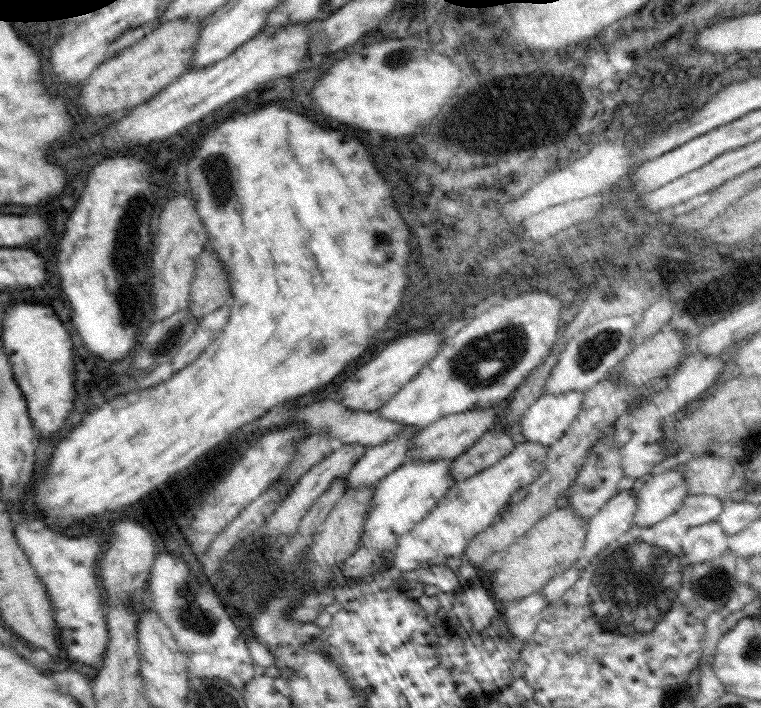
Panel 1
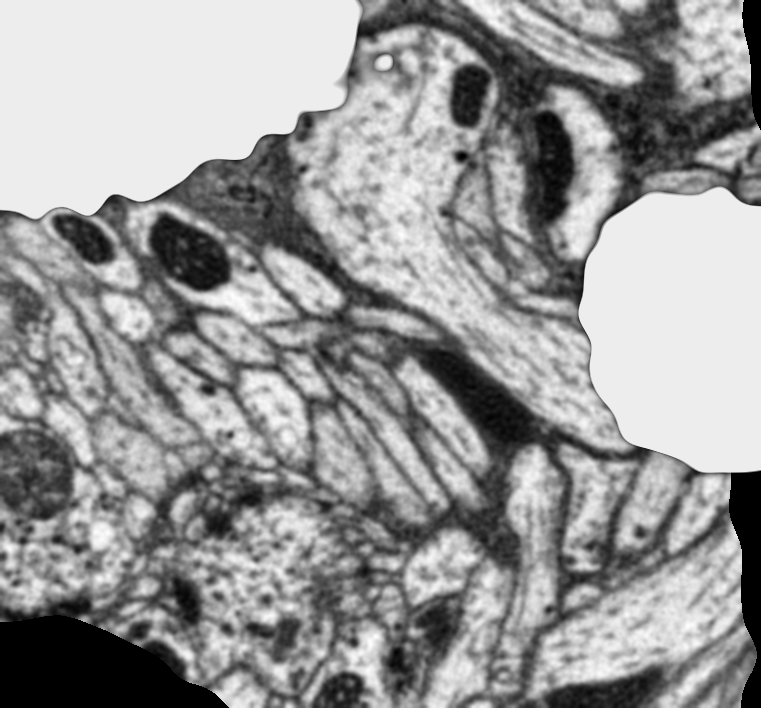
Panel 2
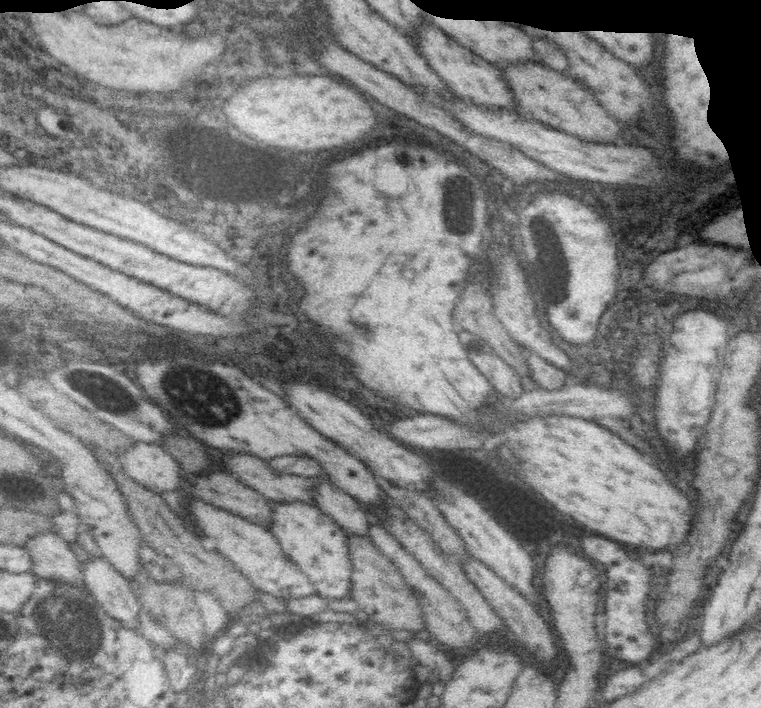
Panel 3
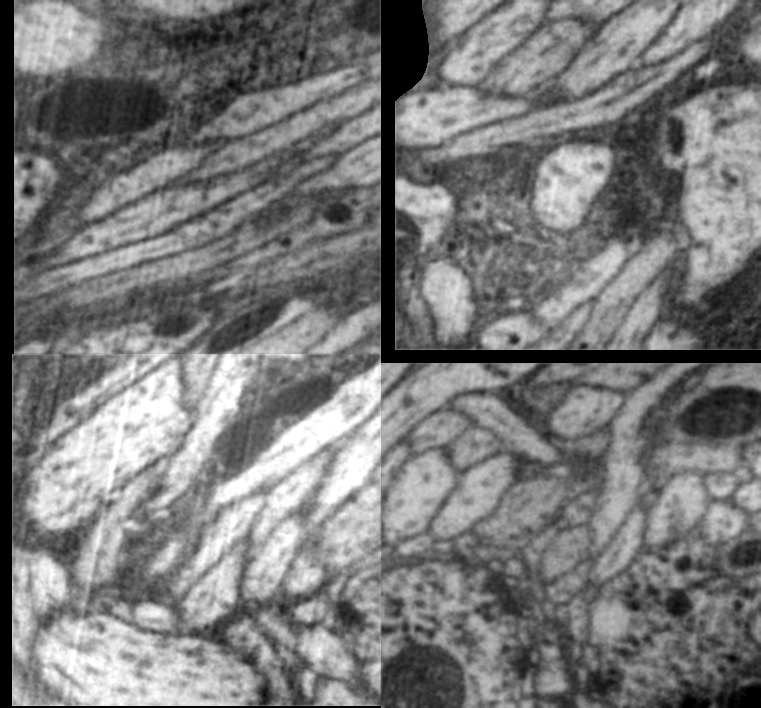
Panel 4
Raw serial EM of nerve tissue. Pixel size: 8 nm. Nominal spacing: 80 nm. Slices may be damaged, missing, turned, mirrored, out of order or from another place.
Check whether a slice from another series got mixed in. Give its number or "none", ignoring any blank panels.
none

